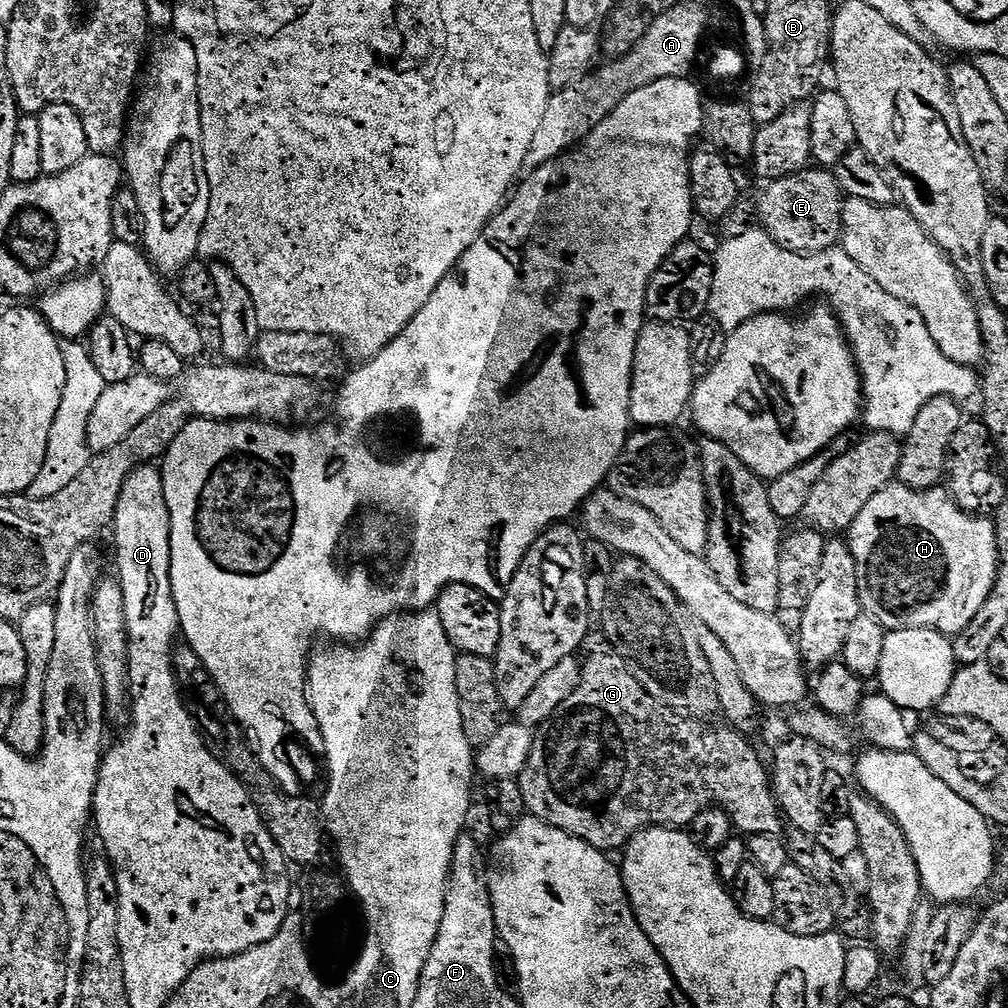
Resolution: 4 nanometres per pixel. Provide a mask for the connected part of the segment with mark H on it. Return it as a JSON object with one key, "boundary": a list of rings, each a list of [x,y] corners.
{"boundary":[[[899,482],[886,485],[882,490],[878,490],[878,494],[874,494],[874,498],[870,498],[870,502],[866,502],[866,506],[862,506],[862,514],[858,514],[858,518],[854,518],[852,527],[847,529],[846,539],[854,554],[854,562],[858,566],[858,598],[862,612],[872,615],[885,630],[897,632],[907,628],[929,628],[942,633],[943,636],[955,638],[963,628],[970,626],[974,614],[978,614],[978,610],[982,610],[982,602],[986,602],[986,598],[990,598],[990,590],[996,581],[1000,551],[996,541],[995,523],[987,515],[963,512],[952,501],[952,497],[948,495],[947,491],[940,486],[916,491]]]}

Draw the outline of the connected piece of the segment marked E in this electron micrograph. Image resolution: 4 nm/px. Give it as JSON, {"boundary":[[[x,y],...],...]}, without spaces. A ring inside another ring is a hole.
{"boundary":[[[812,166],[793,176],[771,181],[765,188],[768,189],[760,196],[759,223],[775,244],[791,252],[807,254],[835,248],[841,243],[842,193],[831,171]]]}

